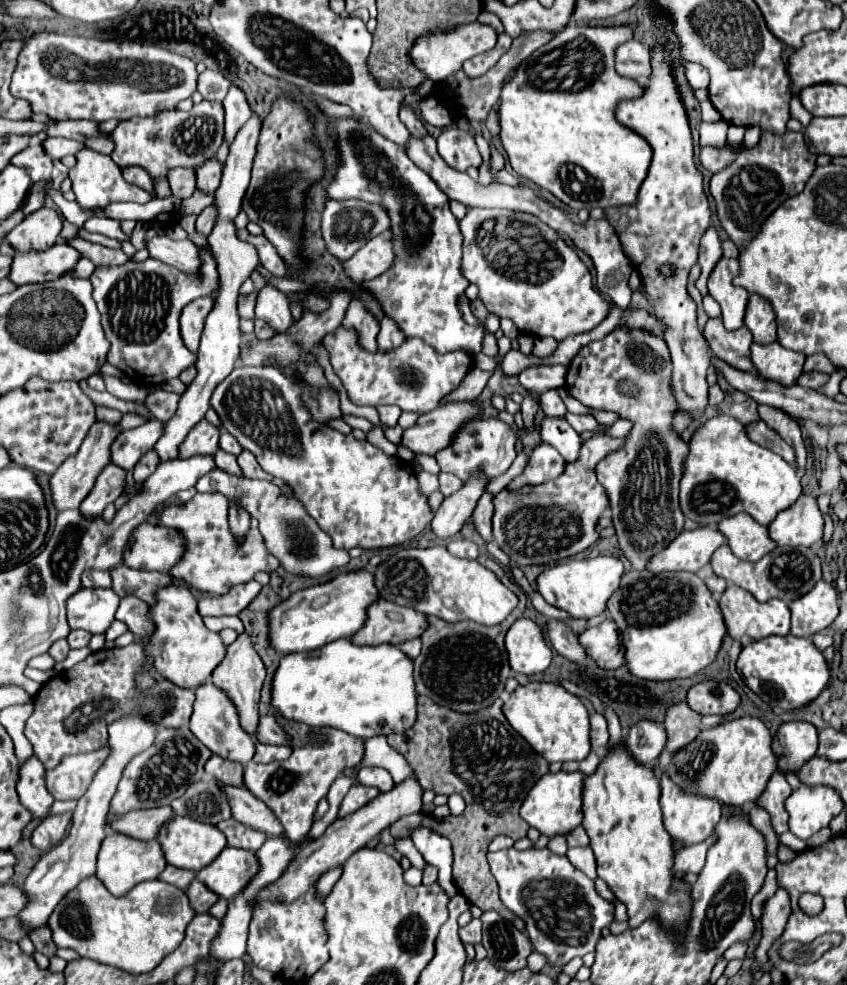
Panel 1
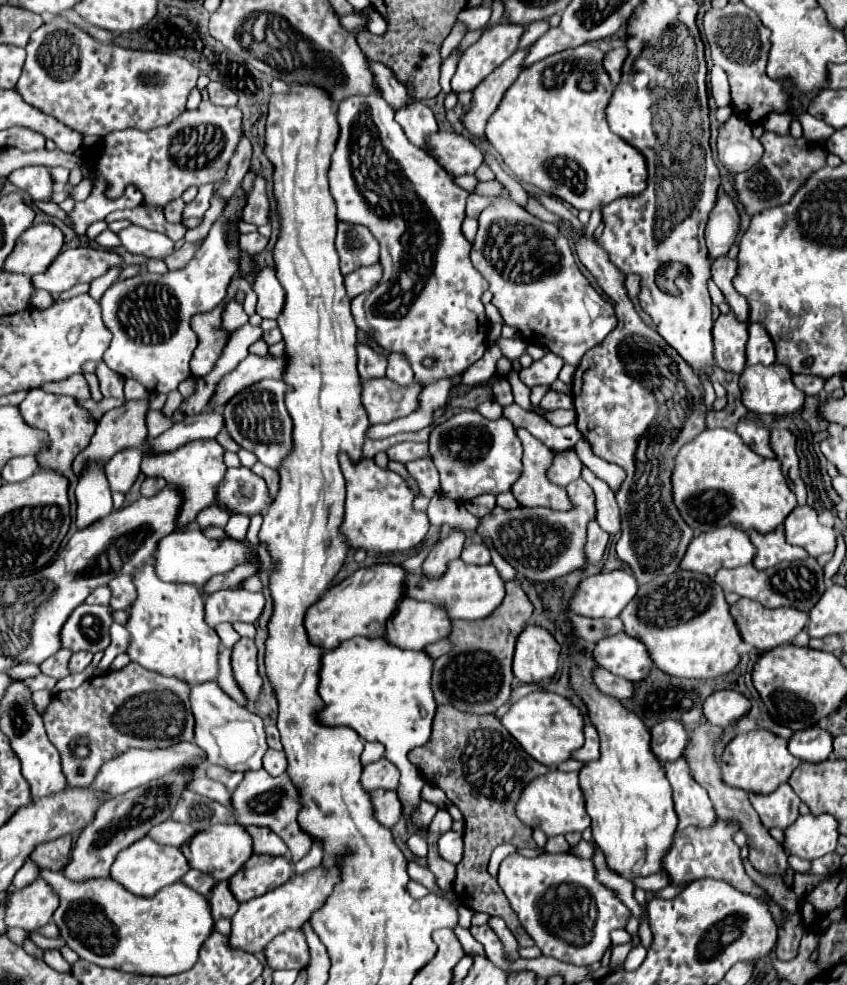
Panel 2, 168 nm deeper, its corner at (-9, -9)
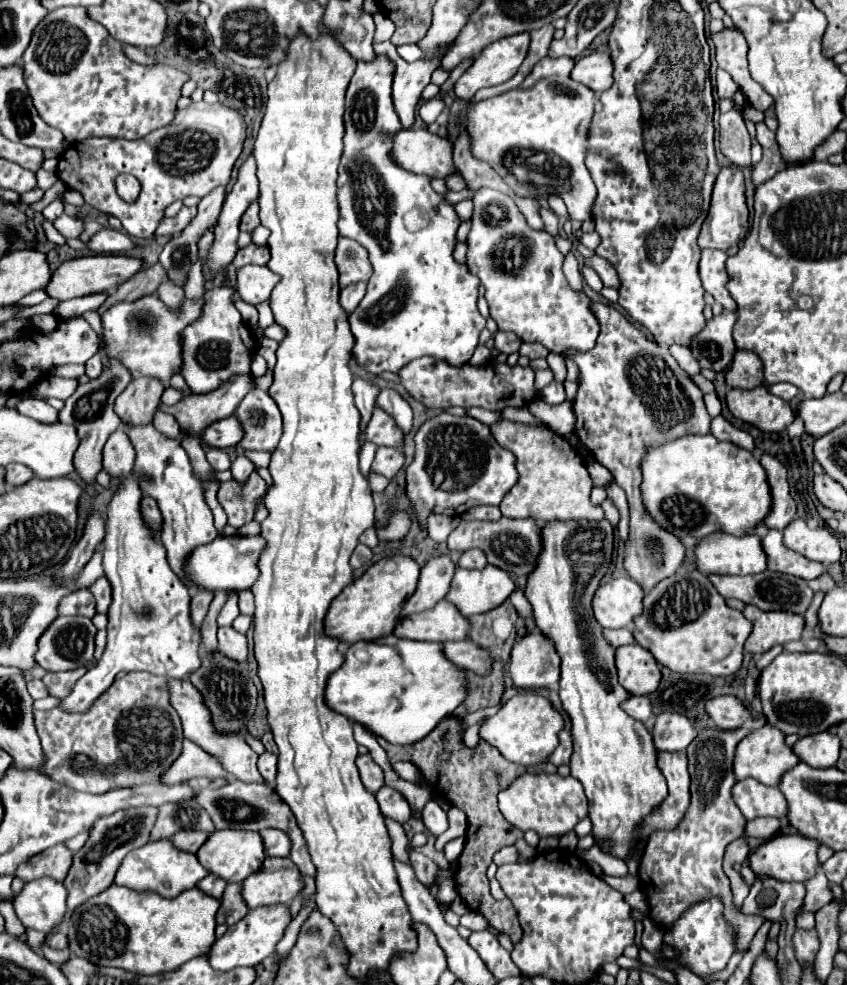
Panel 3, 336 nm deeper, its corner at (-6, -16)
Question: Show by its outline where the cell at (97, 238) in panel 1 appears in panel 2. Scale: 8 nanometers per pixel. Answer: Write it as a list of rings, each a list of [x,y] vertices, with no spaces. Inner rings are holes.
[[[33,199],[31,205],[33,205],[35,209],[39,209],[39,211],[43,211],[43,213],[47,213],[47,215],[53,215],[53,217],[61,219],[61,221],[67,217],[67,213],[63,213],[55,203],[49,203],[49,201],[45,203],[45,201],[35,201],[35,199]]]

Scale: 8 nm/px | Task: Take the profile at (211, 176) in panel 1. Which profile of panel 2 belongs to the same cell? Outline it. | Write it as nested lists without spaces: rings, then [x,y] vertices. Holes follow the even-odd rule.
[[[201,185],[197,197],[195,197],[191,203],[185,205],[185,209],[183,209],[183,219],[203,217],[205,211],[209,209],[209,201],[211,201],[211,197],[213,197],[213,191],[215,191],[213,185]]]

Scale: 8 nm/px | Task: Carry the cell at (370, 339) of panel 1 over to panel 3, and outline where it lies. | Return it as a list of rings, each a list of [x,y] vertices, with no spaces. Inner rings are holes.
[[[354,378],[352,392],[354,392],[354,404],[362,414],[362,434],[364,434],[364,428],[366,428],[370,416],[372,416],[372,410],[374,410],[374,404],[376,404],[376,396],[378,396],[380,388],[370,384],[364,378]]]

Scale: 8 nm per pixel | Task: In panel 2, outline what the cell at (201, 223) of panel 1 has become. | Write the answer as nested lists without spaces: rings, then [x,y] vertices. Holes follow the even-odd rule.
[[[185,243],[181,249],[177,249],[175,253],[171,253],[171,257],[165,257],[165,265],[167,269],[183,269],[183,265],[187,265],[187,261],[191,261],[191,257],[195,255],[199,245],[191,245],[191,243]]]

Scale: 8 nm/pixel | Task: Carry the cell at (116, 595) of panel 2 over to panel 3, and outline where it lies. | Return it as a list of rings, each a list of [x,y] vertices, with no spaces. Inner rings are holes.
[[[100,578],[96,580],[96,584],[92,584],[90,592],[94,594],[96,598],[96,610],[100,614],[108,614],[108,608],[112,604],[112,586],[108,582],[108,578]]]

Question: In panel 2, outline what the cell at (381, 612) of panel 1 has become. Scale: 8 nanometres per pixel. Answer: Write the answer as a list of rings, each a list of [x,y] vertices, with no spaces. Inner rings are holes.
[[[405,597],[387,623],[387,641],[403,649],[423,649],[451,633],[451,617],[439,605]]]

